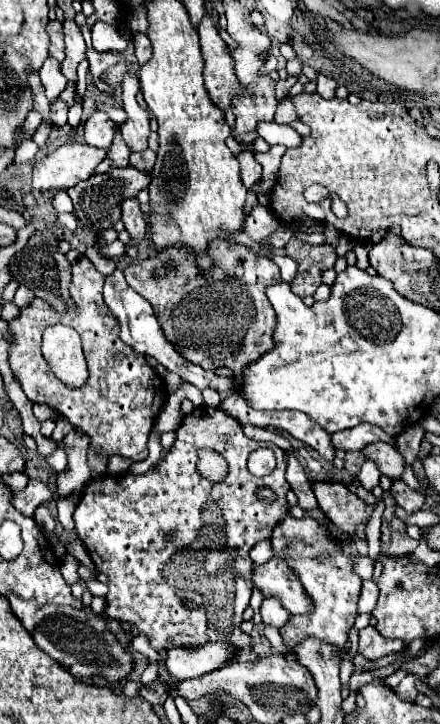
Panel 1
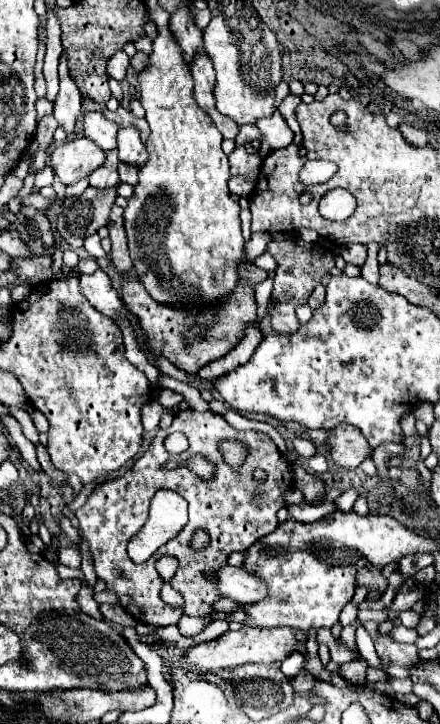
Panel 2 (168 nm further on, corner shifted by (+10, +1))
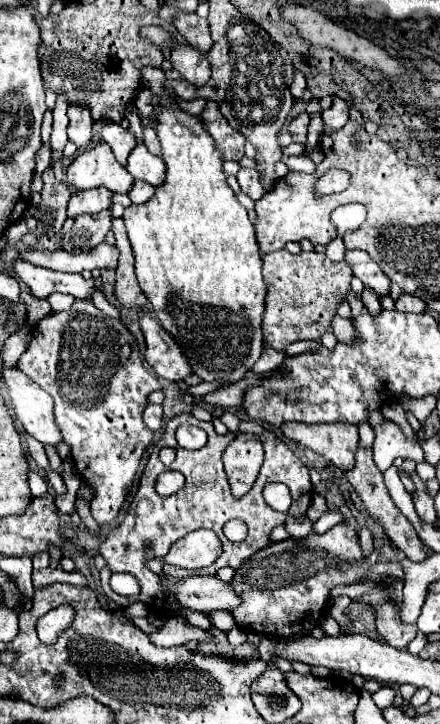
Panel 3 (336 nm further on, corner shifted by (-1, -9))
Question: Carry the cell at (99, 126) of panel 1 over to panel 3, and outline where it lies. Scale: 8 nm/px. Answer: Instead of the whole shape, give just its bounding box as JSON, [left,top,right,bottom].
[101,122,137,166]

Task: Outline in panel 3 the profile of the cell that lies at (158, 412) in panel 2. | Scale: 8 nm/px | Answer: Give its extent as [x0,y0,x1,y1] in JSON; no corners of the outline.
[143,404,163,432]

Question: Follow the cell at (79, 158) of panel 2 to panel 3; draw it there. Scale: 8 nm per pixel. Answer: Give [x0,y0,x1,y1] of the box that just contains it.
[67,142,133,194]

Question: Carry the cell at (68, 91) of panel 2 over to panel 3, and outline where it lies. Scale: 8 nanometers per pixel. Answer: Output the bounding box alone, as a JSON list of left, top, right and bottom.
[67,106,93,150]

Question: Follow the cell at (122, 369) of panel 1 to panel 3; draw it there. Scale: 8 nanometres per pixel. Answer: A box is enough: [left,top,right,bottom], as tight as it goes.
[17,300,161,524]

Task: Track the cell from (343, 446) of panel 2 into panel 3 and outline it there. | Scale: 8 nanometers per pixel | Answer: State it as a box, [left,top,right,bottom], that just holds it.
[281,422,359,472]

